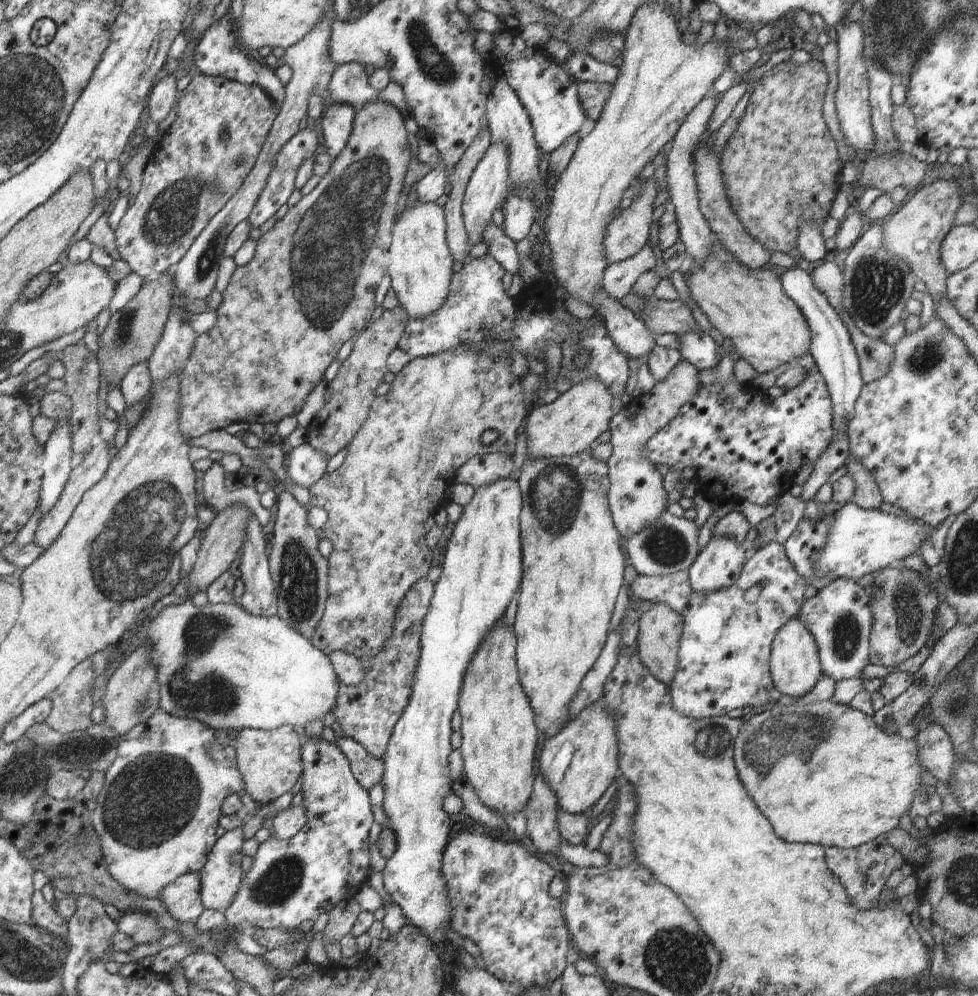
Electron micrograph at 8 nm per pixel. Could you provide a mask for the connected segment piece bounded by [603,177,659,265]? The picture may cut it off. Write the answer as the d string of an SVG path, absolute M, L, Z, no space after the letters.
M646 177L641 193L610 221L603 242L608 265L638 254L648 244L654 199L658 192L656 179Z

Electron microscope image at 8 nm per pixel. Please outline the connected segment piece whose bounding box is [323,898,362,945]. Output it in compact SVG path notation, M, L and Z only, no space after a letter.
M341 900L330 912L326 928L323 930L323 943L338 942L351 932L353 924L361 913L361 906L356 900Z

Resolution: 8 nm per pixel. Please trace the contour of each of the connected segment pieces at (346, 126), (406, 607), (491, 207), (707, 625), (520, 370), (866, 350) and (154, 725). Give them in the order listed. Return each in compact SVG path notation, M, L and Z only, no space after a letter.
M332 103L328 111L320 118L320 129L322 138L326 142L328 154L333 160L346 146L353 129L355 119L355 108L346 103Z
M427 576L416 581L399 602L391 637L387 638L380 652L370 658L358 659L365 672L363 681L356 686L339 682L335 705L331 710L334 713L335 722L340 724L340 728L347 737L360 743L360 746L363 746L364 750L367 750L368 754L374 758L382 759L385 756L394 725L408 706L421 653L421 628L424 617L428 614L434 591L434 584Z
M492 142L471 174L461 206L465 229L471 246L481 242L483 230L493 222L492 213L504 204L510 186L509 162L508 147L503 142Z
M776 540L769 542L765 547L762 547L756 552L749 554L747 561L744 563L744 568L738 577L738 580L727 589L717 590L712 592L693 592L688 598L687 605L681 610L680 615L683 618L683 625L681 628L681 639L679 640L679 649L677 655L679 656L679 663L676 674L674 675L672 684L669 686L669 693L672 697L672 706L685 714L687 717L693 719L707 719L710 717L719 717L727 715L730 710L734 708L744 708L744 706L760 707L766 706L768 700L774 702L778 694L776 694L775 686L769 671L769 658L771 653L771 644L776 636L776 633L790 620L796 618L799 614L800 607L804 599L804 591L807 586L807 579L800 576L792 563L786 556L784 547L776 542Z
M488 254L481 258L466 257L462 269L451 278L445 304L426 318L410 319L400 337L398 348L416 358L453 351L464 345L484 351L489 343L501 341L509 353L512 374L520 381L529 370L526 357L511 343L517 306L514 298L503 290L504 271L503 266Z
M837 310L837 312L849 330L852 344L859 358L861 377L865 384L886 376L895 357L893 347L882 339L872 339L866 336L854 324L847 311Z
M160 707L155 710L155 713L146 722L141 722L126 734L118 736L115 746L117 757L105 772L104 786L96 798L96 808L91 814L92 826L99 836L103 861L107 864L110 876L118 884L121 884L126 890L138 893L142 897L153 899L164 890L167 884L174 882L179 876L186 873L197 873L204 866L212 847L217 841L215 830L222 815L221 806L224 799L231 794L237 794L240 797L246 793L244 779L242 773L238 770L236 760L234 748L236 741L235 736L231 735L231 730L217 731L195 718L174 716L169 712L164 712Z

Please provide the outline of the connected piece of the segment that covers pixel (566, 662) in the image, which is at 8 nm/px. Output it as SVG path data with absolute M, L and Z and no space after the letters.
M585 450L578 454L565 457L542 457L532 458L527 456L523 465L519 469L519 484L523 498L522 510L519 516L521 530L521 551L523 573L520 579L520 596L518 596L518 606L513 624L513 631L516 639L516 660L519 672L519 681L528 695L532 710L535 714L535 723L539 732L546 734L546 738L554 736L568 722L568 703L575 697L576 690L579 689L580 681L584 675L592 668L596 659L600 656L608 636L608 625L612 618L616 596L623 585L623 572L626 567L626 554L620 548L619 532L613 523L613 518L608 504L607 492L610 486L607 463L594 458L591 450Z

